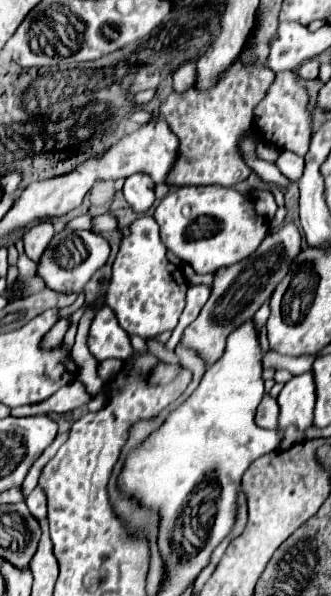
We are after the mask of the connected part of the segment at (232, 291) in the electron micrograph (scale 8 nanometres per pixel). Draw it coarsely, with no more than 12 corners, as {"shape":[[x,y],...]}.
{"shape":[[293,222],[213,274],[181,344],[209,366],[301,250]]}

